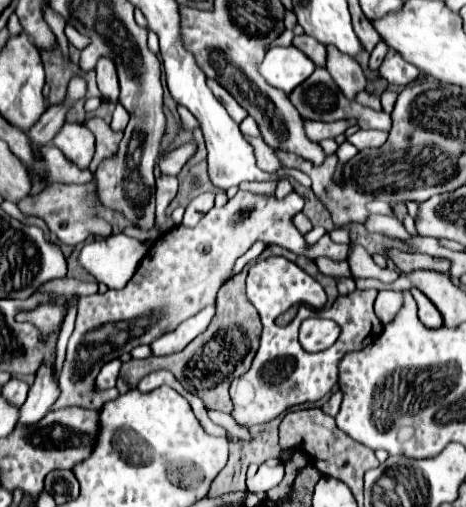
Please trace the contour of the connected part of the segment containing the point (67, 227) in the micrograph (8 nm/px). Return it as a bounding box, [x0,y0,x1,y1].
[19,179,109,245]

